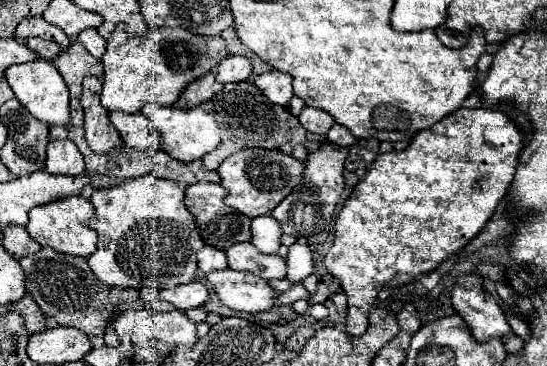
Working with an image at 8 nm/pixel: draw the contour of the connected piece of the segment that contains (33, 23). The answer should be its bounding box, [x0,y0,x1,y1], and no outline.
[17,17,71,51]

